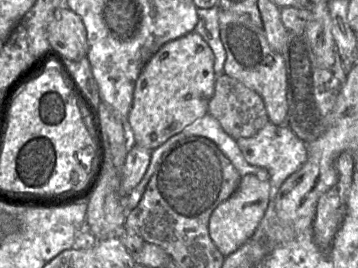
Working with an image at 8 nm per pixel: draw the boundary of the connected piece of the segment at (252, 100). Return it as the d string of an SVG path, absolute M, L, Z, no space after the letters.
M226 74L216 77L214 94L209 101L208 113L235 140L254 136L269 121L262 98L243 83Z

